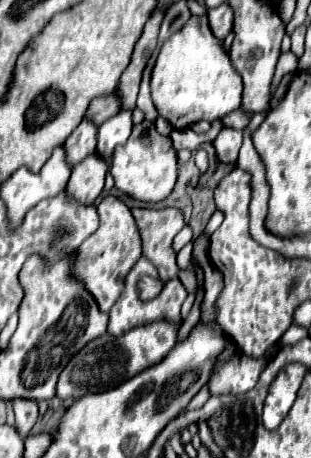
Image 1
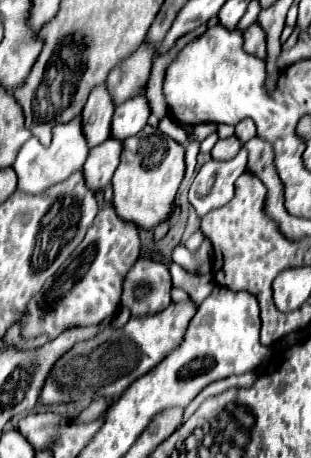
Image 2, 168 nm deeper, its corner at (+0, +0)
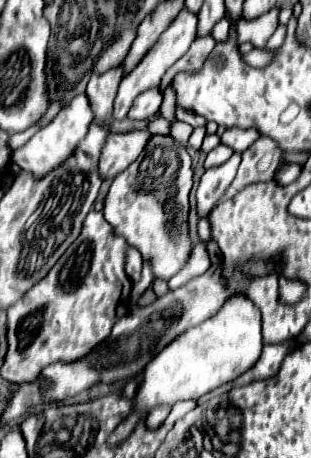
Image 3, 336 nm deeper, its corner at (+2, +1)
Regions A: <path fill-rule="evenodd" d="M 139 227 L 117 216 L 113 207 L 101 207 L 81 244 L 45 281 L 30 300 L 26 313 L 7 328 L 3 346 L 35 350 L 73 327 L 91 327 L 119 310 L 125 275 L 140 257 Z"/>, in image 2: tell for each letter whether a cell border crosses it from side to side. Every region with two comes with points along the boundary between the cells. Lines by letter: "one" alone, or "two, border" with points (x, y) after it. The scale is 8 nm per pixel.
A: one

